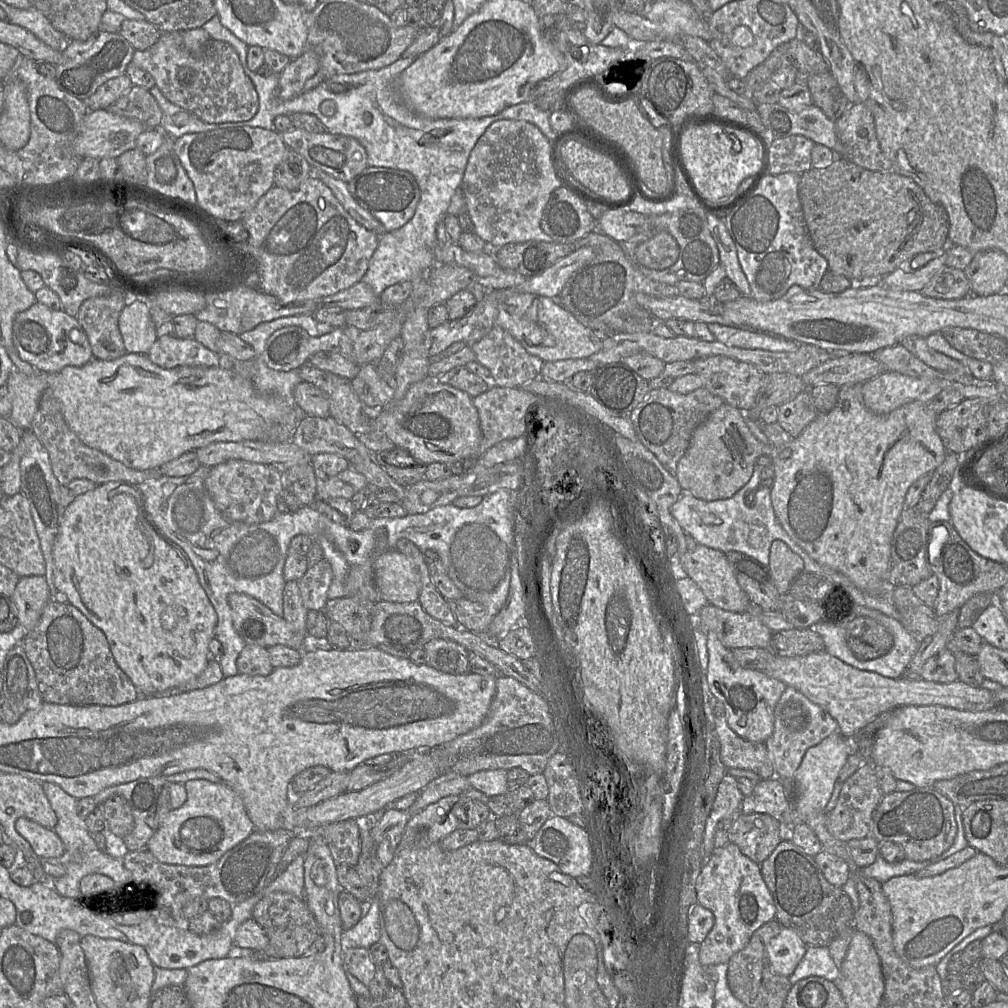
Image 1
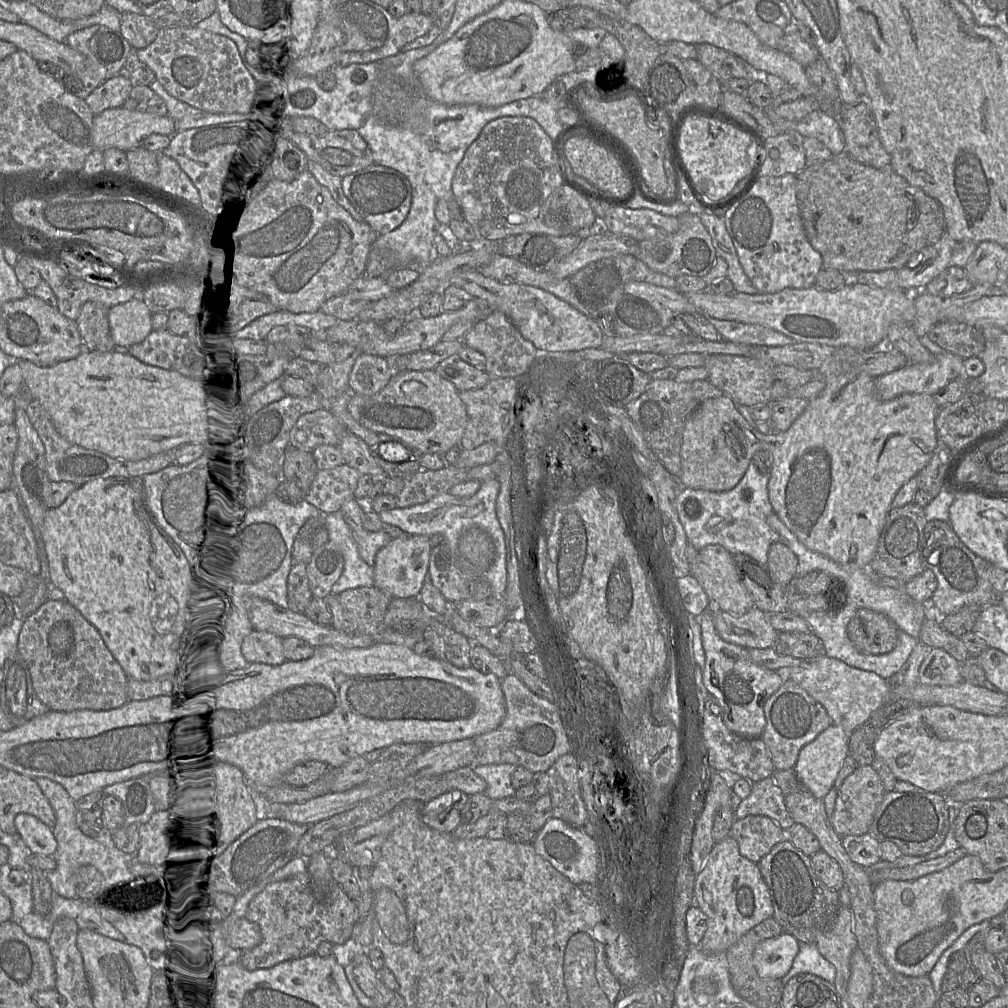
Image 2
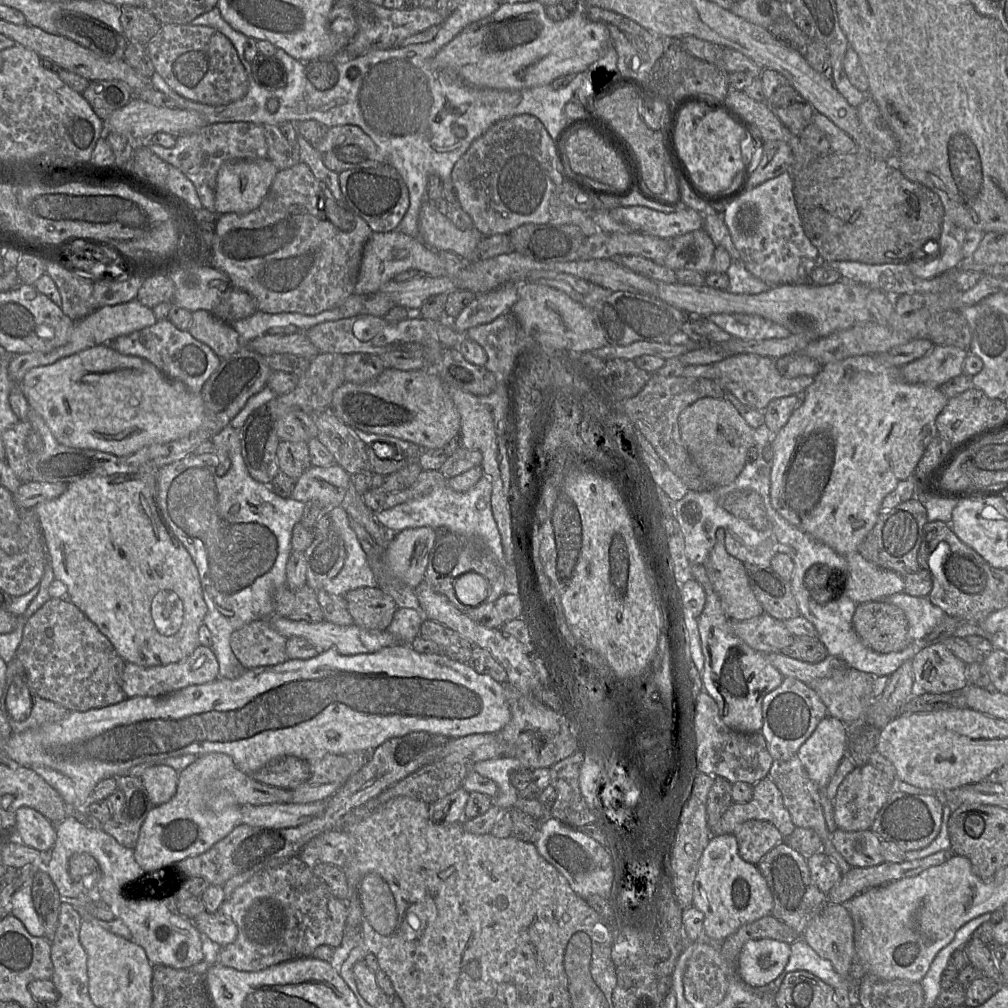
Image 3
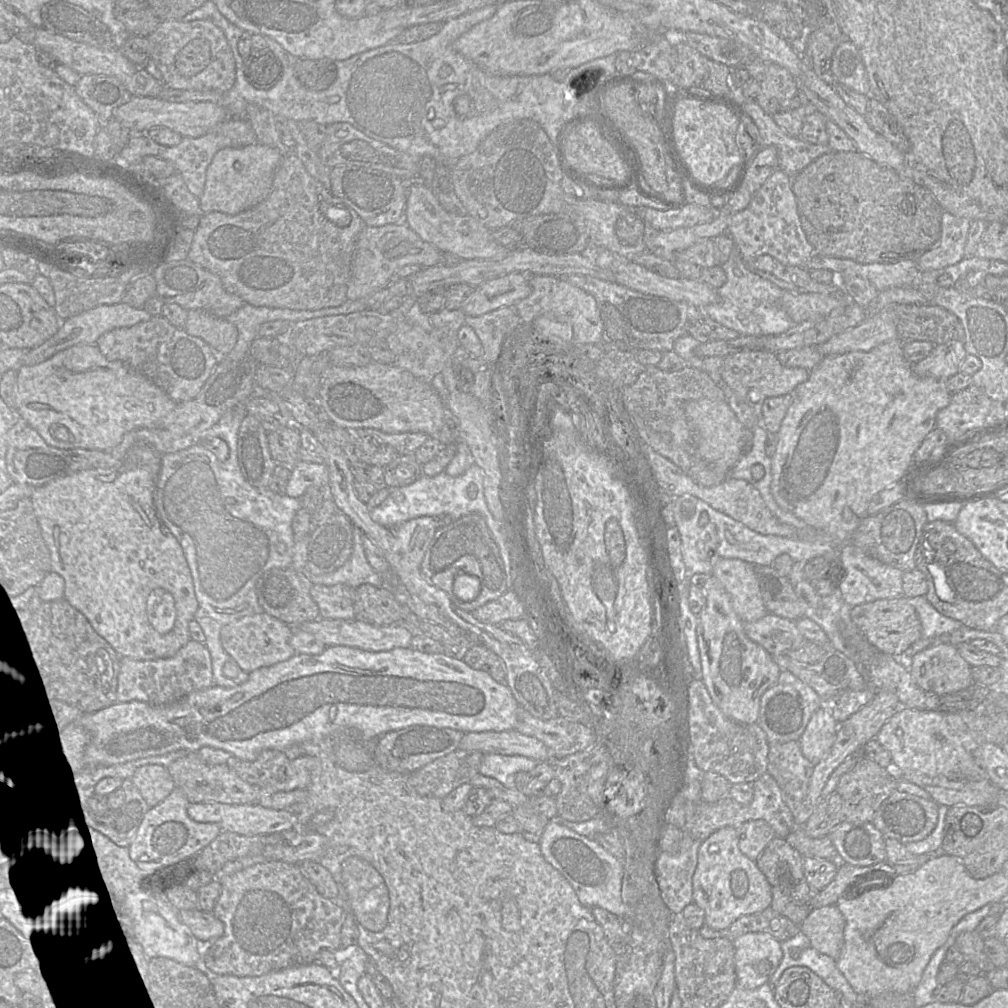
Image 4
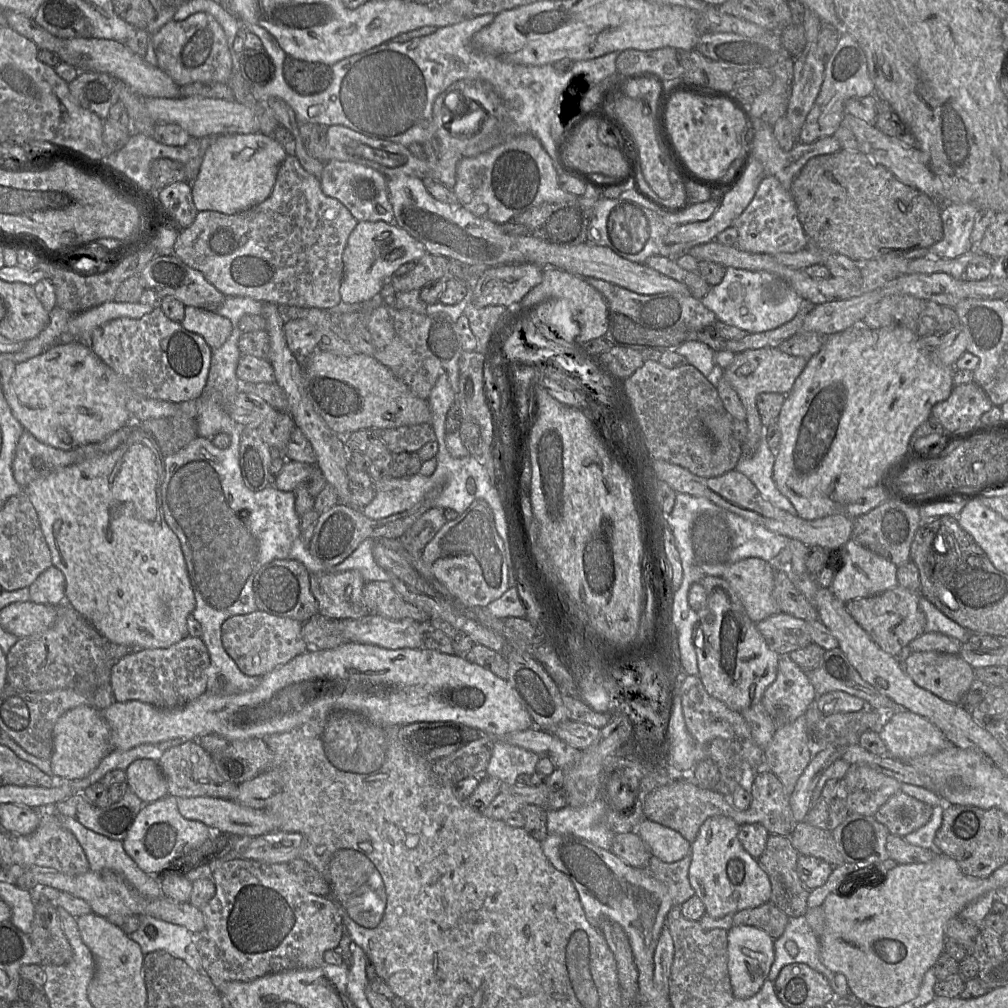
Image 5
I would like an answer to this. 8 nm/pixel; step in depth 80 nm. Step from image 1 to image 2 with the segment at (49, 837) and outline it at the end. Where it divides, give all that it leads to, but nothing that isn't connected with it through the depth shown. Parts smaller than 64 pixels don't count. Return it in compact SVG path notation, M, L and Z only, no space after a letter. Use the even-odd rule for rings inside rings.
M20 813L14 820L21 842L30 853L41 856L53 856L57 850L57 841L53 830L37 817Z

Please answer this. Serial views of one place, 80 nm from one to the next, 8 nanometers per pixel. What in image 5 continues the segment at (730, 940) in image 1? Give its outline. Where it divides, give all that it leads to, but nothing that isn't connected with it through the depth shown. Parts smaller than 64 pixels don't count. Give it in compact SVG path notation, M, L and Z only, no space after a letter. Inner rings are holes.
M713 816L701 825L697 837L691 843L691 864L688 878L695 895L705 906L706 914L712 918L769 902L771 884L757 859L749 855L737 838L739 825L726 816Z

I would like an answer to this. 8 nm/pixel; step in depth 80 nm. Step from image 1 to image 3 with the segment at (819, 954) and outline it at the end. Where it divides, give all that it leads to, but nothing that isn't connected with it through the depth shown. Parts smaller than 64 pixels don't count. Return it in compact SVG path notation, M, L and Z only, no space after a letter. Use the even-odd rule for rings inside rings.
M802 935L791 945L791 954L783 972L771 983L772 989L777 989L782 984L787 973L796 970L806 970L819 977L834 989L846 987L851 1005L857 1003L858 983L852 979L843 978L833 967L831 961L820 957L803 939Z

